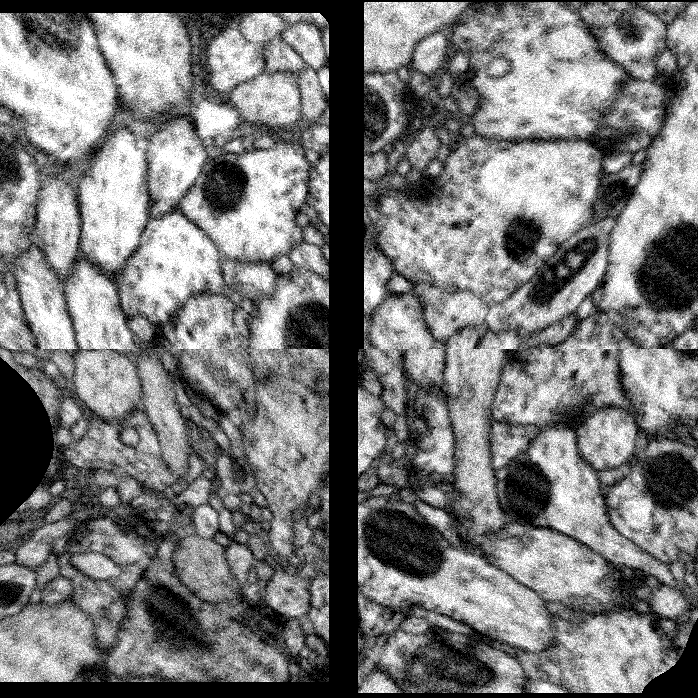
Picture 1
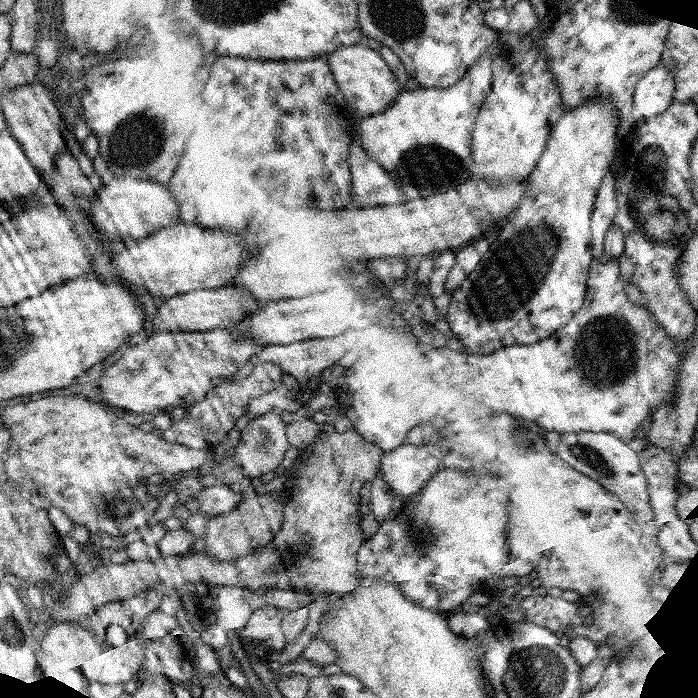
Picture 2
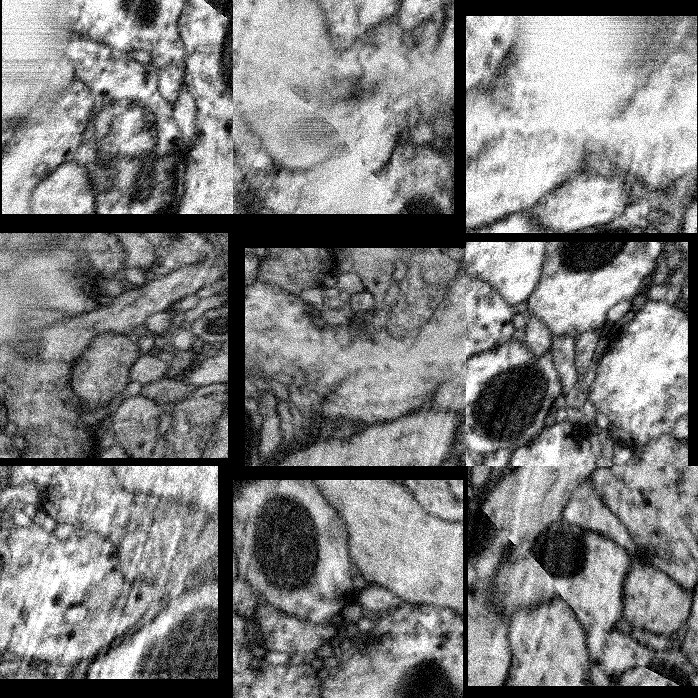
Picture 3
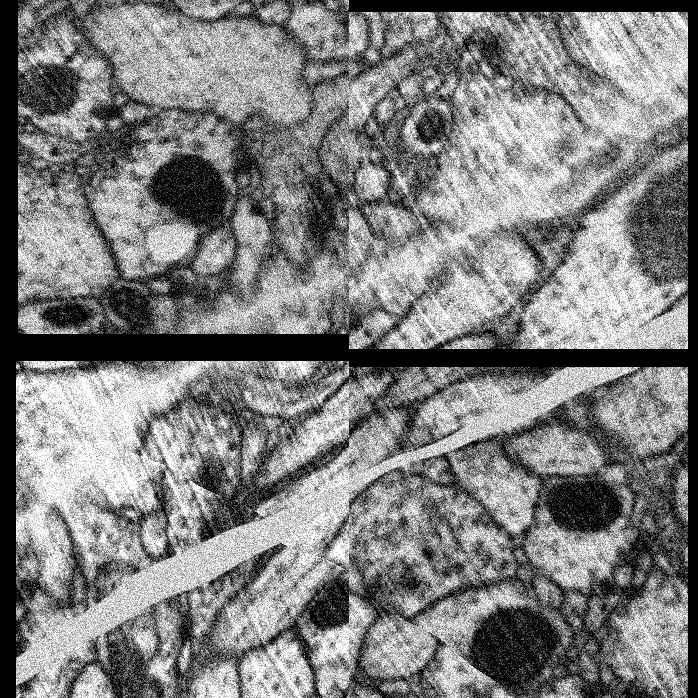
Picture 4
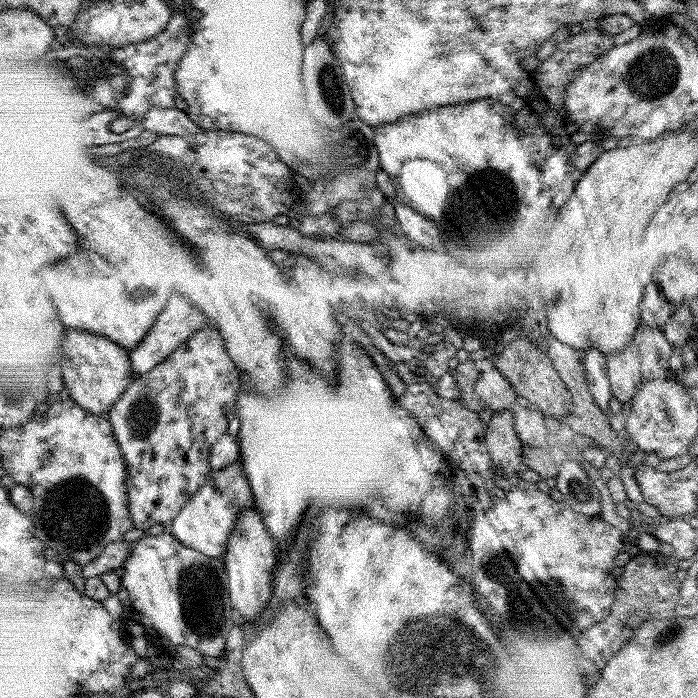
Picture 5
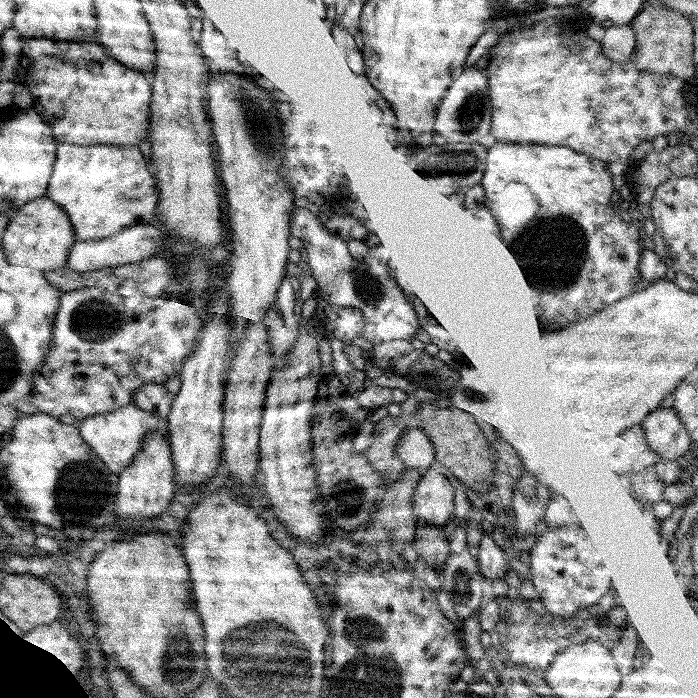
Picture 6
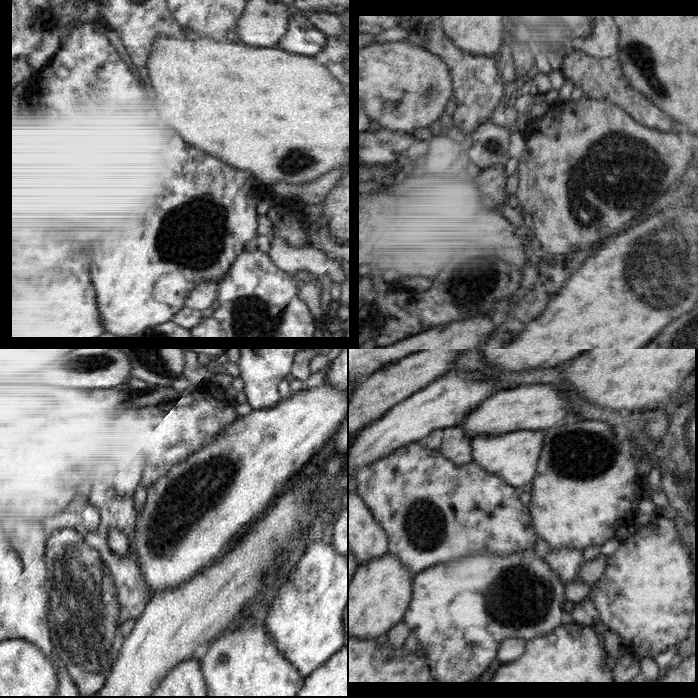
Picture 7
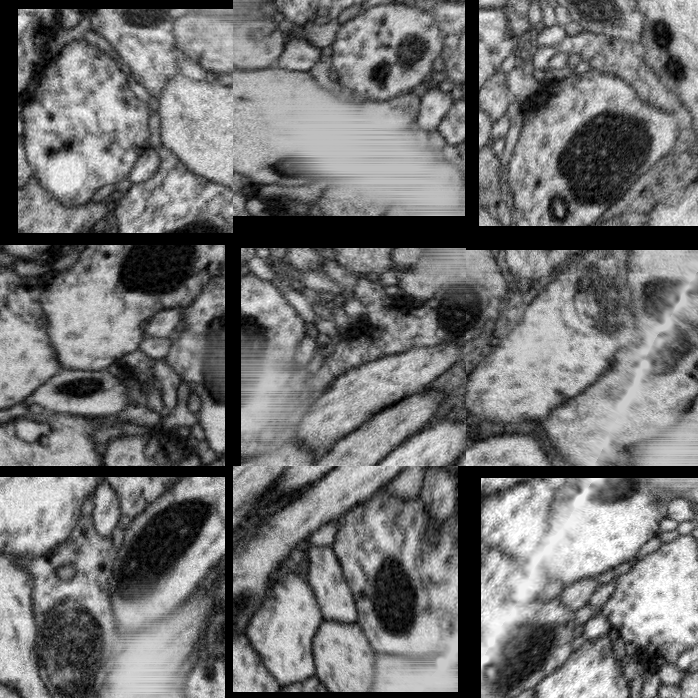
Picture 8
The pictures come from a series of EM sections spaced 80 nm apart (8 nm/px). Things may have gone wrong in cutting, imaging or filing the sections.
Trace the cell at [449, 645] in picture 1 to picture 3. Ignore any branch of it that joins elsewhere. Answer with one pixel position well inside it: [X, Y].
[130, 144]

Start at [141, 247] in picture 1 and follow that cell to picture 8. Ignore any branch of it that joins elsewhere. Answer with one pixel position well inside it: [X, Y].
[517, 516]

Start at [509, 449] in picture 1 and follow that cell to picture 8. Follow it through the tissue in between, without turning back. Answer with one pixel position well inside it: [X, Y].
[334, 599]

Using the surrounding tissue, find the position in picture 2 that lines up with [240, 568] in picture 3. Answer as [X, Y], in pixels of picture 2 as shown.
[577, 671]

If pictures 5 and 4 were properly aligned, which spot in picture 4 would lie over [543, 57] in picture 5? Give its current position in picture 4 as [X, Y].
[39, 165]

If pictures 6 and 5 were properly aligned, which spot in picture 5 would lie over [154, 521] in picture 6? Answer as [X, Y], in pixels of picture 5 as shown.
[268, 581]

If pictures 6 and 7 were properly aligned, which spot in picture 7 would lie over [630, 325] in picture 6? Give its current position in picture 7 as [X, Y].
[205, 116]

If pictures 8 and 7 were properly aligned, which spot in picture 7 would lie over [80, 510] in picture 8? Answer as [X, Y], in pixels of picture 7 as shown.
[77, 480]

